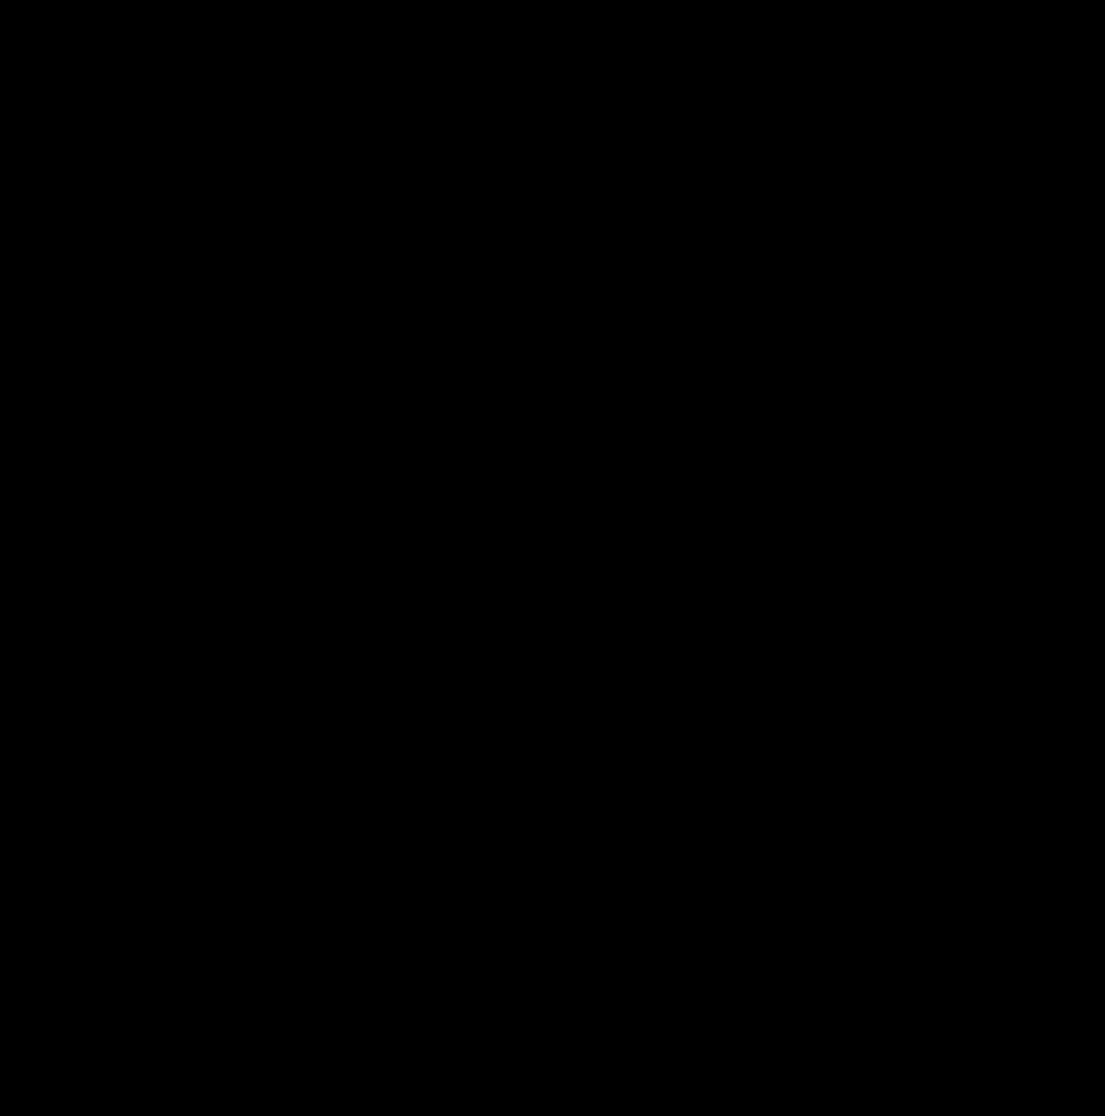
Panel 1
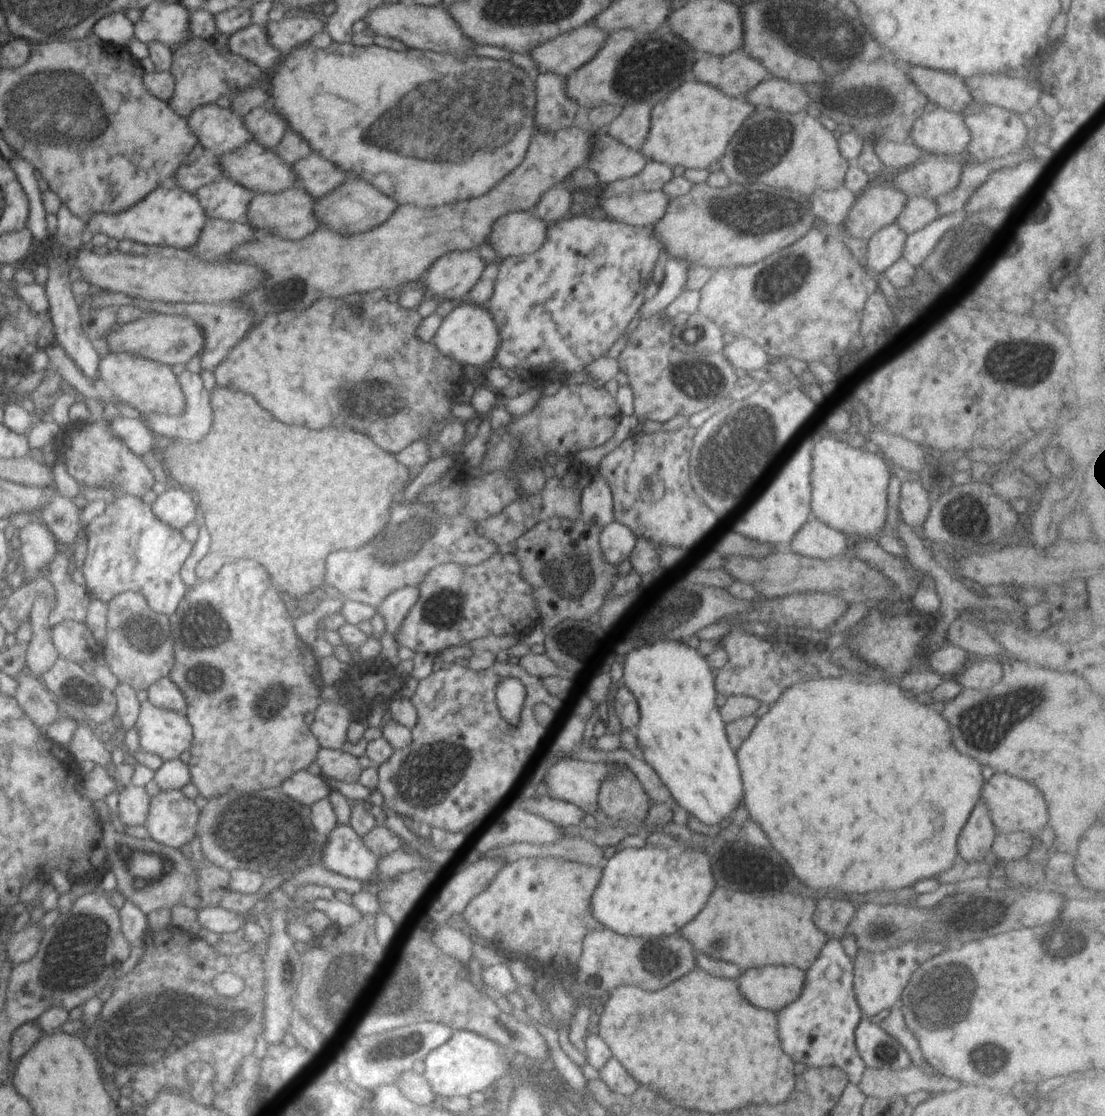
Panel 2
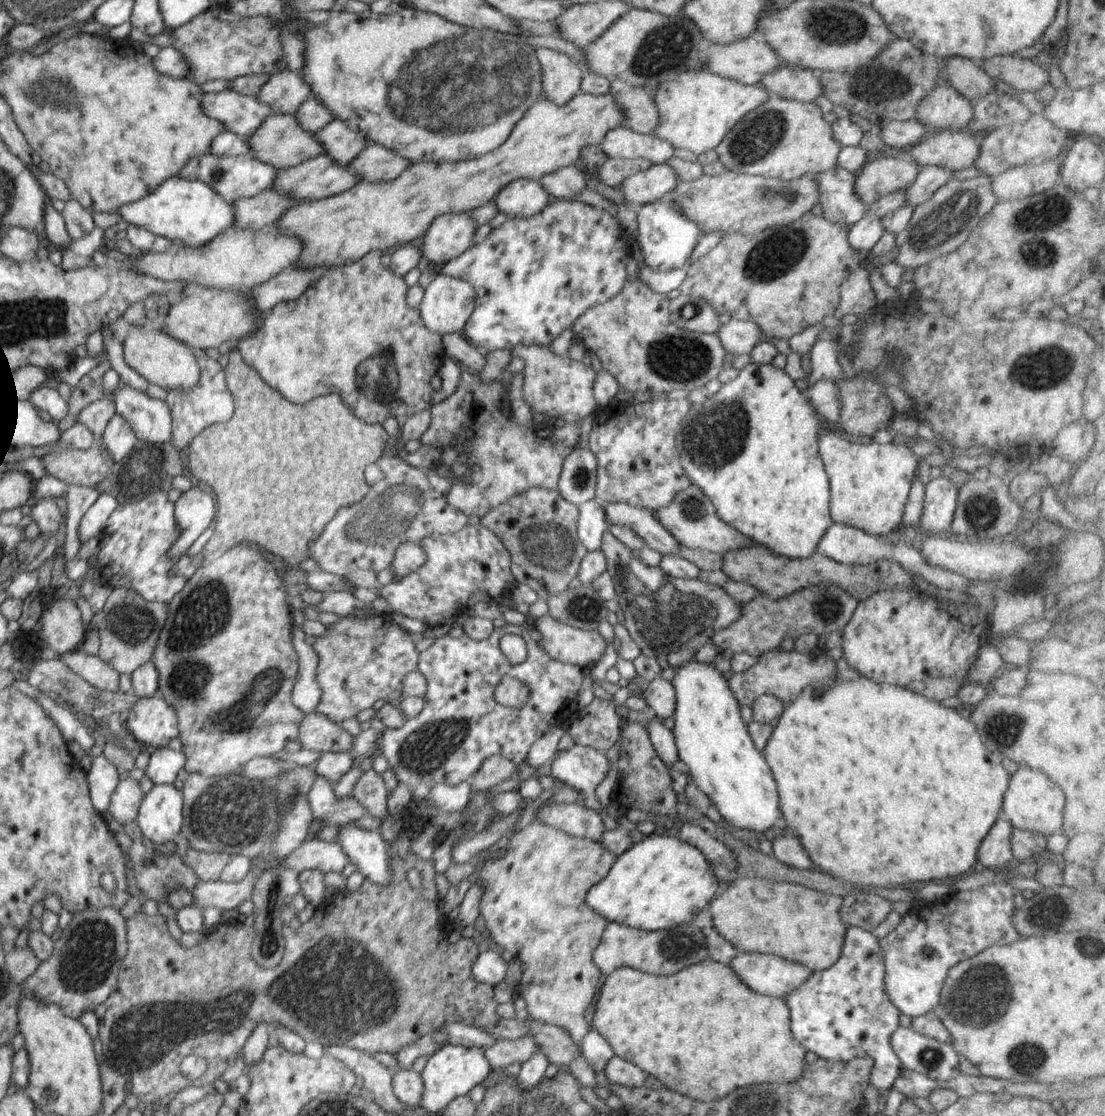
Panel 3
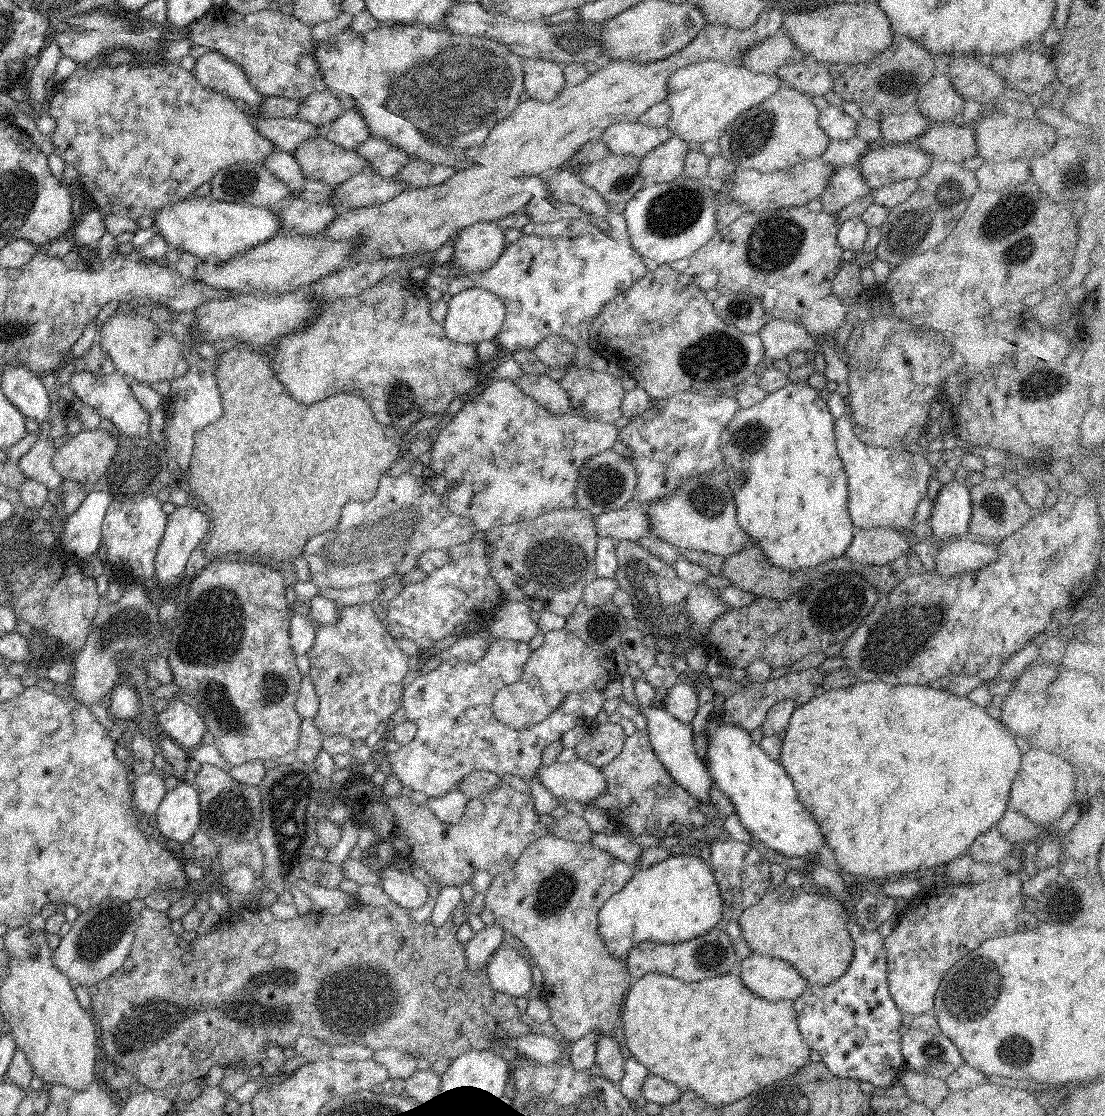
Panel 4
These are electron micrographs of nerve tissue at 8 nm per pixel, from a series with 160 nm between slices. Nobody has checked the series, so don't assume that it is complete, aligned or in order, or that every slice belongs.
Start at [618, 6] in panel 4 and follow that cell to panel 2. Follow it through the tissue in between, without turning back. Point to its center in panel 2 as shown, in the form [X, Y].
[562, 56]

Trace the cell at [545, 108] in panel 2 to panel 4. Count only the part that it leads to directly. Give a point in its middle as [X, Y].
[543, 80]

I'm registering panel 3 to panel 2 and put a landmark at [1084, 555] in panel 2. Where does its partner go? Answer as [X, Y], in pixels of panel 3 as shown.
[1095, 561]

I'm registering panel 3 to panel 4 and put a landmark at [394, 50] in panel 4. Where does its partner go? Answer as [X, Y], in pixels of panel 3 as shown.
[413, 32]

